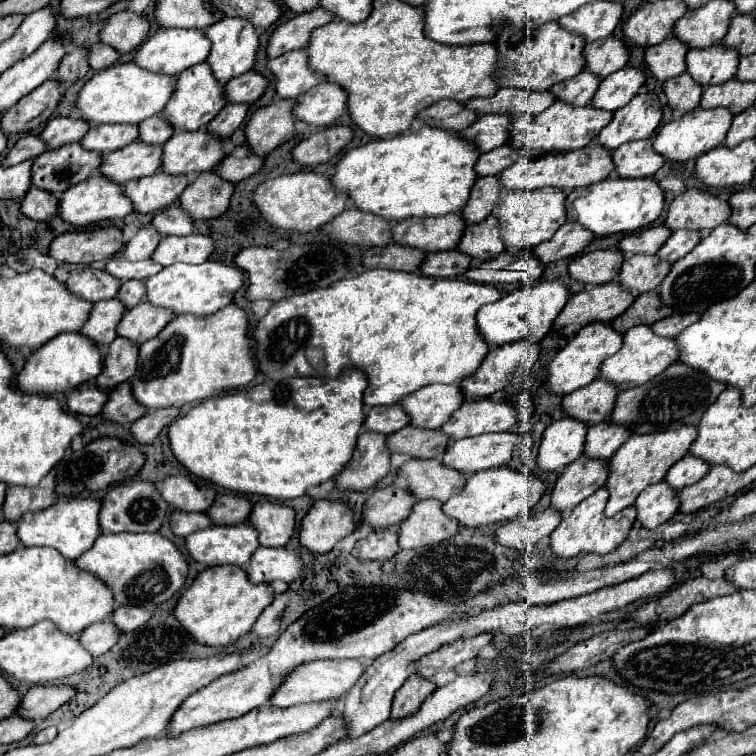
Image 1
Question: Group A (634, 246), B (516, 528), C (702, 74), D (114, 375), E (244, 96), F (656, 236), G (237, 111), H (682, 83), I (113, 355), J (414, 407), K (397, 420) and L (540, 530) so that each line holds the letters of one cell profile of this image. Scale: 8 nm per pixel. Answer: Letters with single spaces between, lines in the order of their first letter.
A F
B L
C
D I
E
G
H
J
K

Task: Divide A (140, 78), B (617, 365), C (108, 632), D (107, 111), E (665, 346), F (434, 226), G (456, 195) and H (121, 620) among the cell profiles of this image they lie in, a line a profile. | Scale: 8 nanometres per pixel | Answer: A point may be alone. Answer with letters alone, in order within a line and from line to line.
A D
B E
C
F
G
H

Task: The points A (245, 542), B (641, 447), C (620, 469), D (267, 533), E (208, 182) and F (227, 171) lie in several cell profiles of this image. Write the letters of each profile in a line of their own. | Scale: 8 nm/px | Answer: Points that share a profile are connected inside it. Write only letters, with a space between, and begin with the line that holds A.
A
B C
D
E
F

